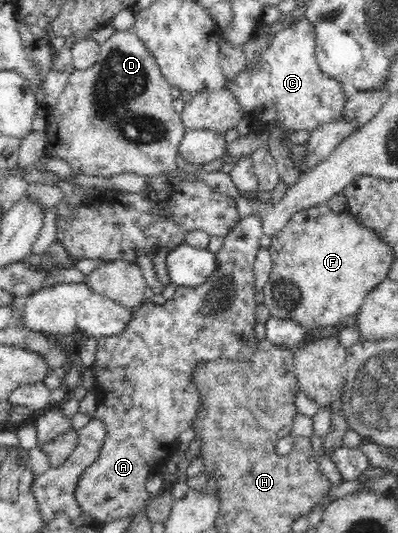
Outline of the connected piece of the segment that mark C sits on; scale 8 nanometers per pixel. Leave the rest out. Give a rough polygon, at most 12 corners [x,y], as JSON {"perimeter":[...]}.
{"perimeter":[[285,26],[229,80],[255,130],[310,132],[343,118],[343,84],[323,74],[317,31]]}

